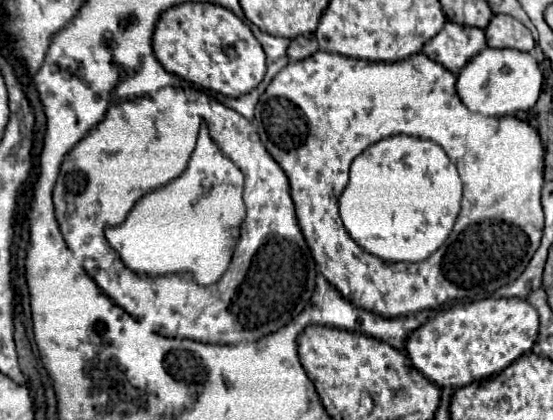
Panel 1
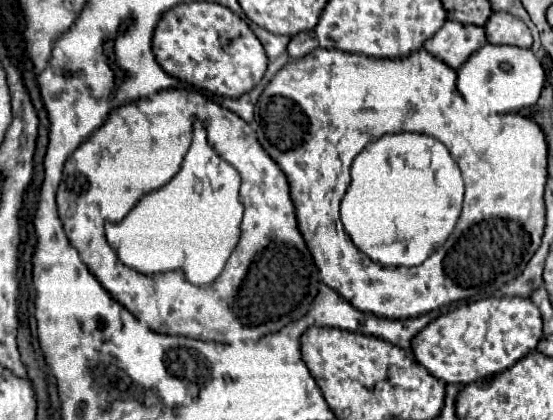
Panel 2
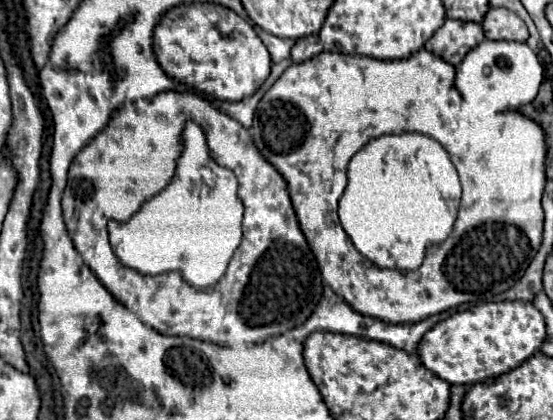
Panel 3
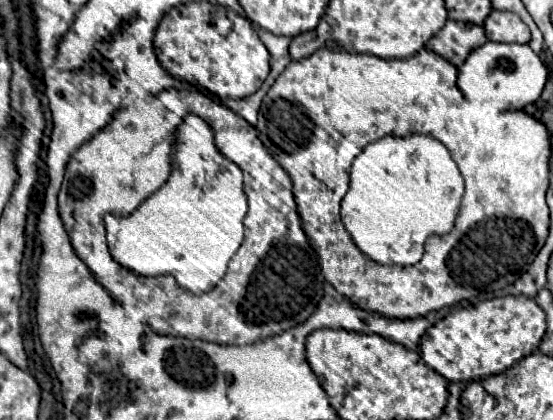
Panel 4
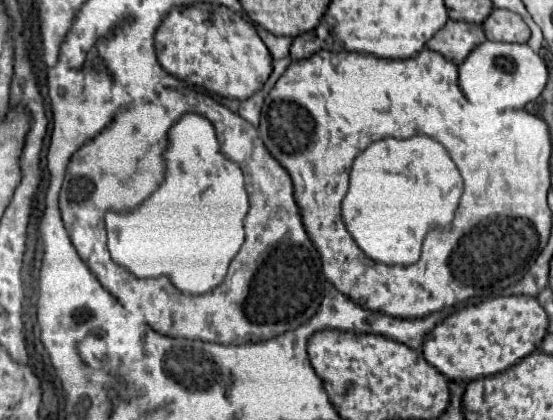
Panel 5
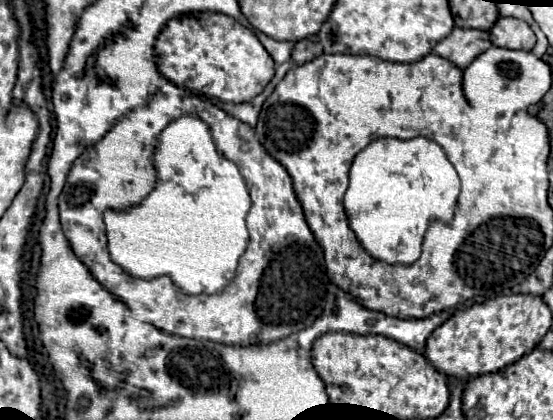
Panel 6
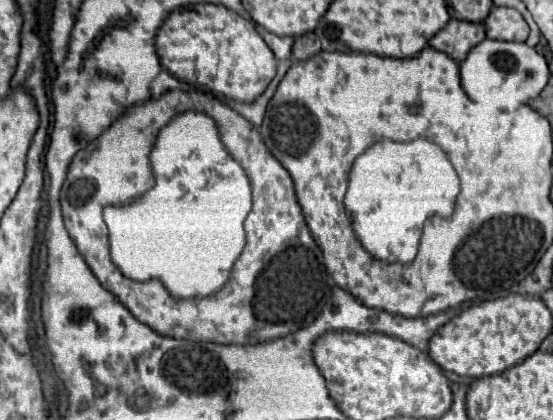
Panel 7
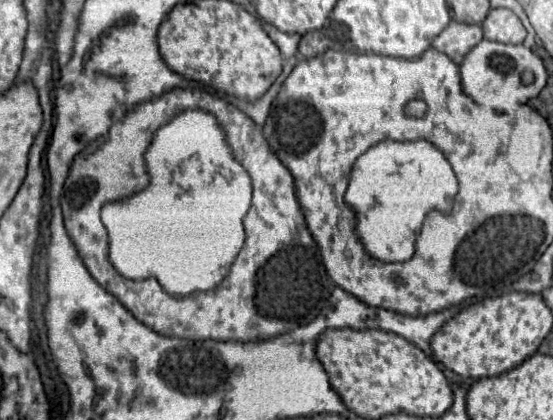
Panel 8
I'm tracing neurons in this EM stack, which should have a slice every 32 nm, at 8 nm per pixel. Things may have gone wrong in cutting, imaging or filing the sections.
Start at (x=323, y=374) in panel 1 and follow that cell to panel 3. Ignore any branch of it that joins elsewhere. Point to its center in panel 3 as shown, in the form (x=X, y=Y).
(x=368, y=387)

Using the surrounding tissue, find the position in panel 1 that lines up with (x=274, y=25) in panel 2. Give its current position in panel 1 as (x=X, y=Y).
(x=275, y=28)

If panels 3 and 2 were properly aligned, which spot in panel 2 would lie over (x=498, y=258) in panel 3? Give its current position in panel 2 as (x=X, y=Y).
(x=501, y=252)

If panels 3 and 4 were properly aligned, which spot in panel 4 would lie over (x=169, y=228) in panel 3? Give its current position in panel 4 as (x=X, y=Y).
(x=168, y=227)

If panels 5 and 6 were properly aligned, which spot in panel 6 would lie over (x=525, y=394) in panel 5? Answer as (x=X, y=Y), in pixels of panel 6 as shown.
(x=523, y=391)

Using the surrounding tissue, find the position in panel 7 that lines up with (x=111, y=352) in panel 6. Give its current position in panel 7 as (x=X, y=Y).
(x=110, y=354)

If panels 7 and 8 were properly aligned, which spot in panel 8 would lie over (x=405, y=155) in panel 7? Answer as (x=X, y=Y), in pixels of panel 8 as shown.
(x=407, y=154)

